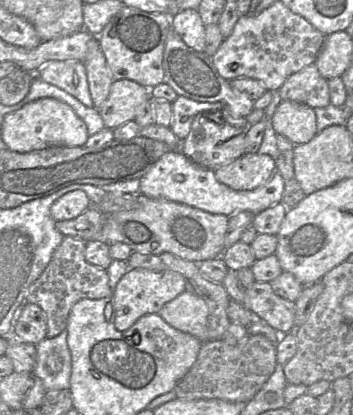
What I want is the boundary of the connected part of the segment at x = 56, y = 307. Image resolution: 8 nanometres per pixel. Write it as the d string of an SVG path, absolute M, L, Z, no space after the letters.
M65 236L53 252L45 270L28 289L25 301L37 304L46 314L46 338L56 337L66 329L69 312L77 301L112 297L114 291L109 286L107 271L88 263L85 259L85 249L86 241Z

